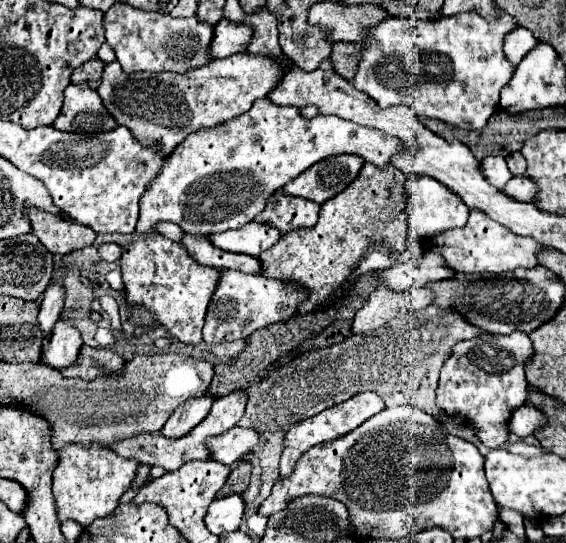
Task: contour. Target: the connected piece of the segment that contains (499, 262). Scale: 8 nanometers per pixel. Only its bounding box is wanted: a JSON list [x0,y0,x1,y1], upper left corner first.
[426,208,544,276]

